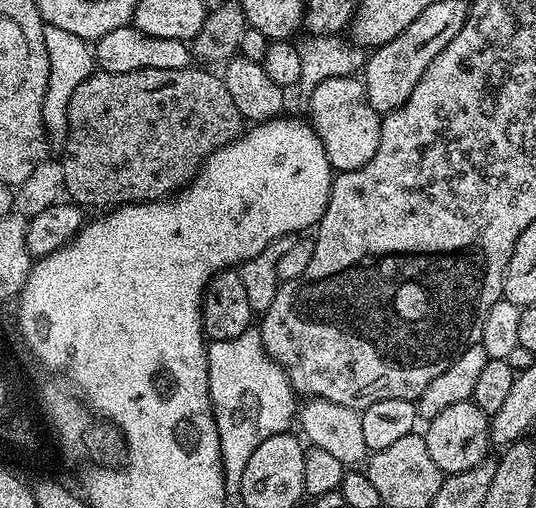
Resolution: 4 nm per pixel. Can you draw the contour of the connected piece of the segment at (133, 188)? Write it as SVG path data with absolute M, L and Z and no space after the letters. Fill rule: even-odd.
M194 67L143 68L129 72L96 70L74 90L68 106L68 140L64 144L62 163L66 192L75 203L89 209L108 210L122 204L165 199L196 177L209 154L241 135L242 117L223 79L217 73L215 76L207 72L204 69L207 67Z

